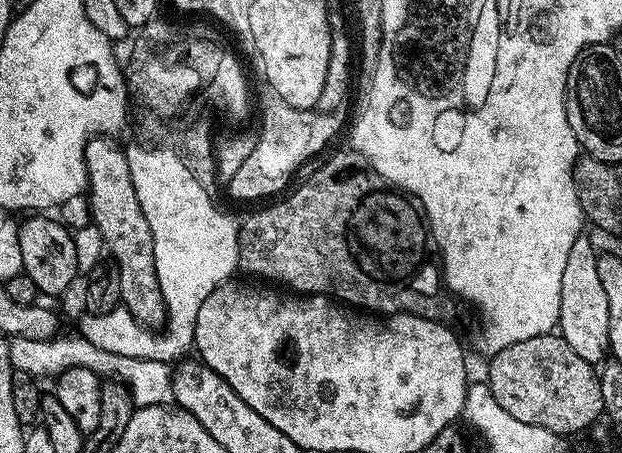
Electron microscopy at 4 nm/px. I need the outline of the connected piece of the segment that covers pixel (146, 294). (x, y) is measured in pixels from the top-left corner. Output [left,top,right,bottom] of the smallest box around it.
[84,136,168,328]

